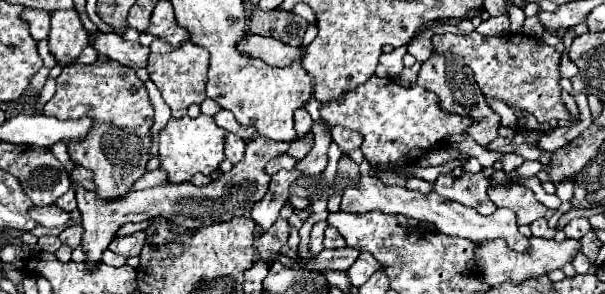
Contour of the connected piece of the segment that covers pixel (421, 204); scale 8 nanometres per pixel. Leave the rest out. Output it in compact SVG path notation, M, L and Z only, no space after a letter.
M367 176L367 182L357 182L357 184L347 186L345 192L343 192L341 210L351 212L351 214L365 214L365 212L371 212L371 210L379 210L379 212L385 212L385 214L403 214L405 218L413 218L413 220L419 220L419 222L431 222L431 224L435 224L435 228L439 232L443 232L447 236L459 236L459 238L467 238L471 242L501 238L515 252L529 250L529 246L531 246L529 238L519 234L515 214L509 208L501 208L501 210L495 210L489 216L481 216L475 208L463 206L459 202L443 200L443 196L437 196L435 192L419 194L419 192L413 192L413 190L407 190L407 188L401 188L401 186L385 186L375 176Z

